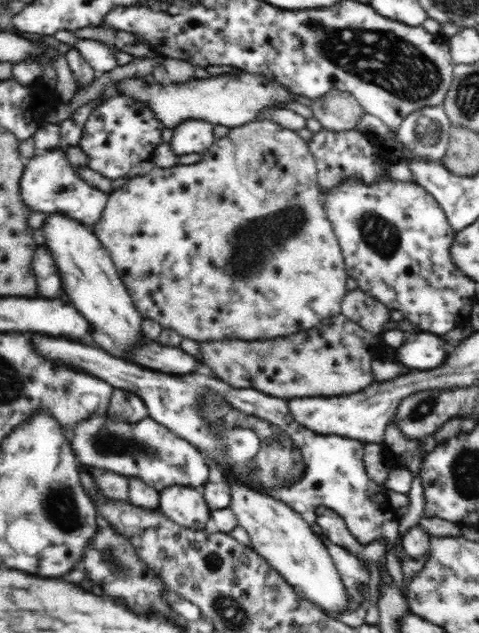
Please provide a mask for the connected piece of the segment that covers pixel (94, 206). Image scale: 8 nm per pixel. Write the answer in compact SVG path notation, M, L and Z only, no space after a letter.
M59 145L25 160L24 171L20 180L21 200L33 212L61 213L88 228L99 222L108 201L108 193L97 190L83 182Z

